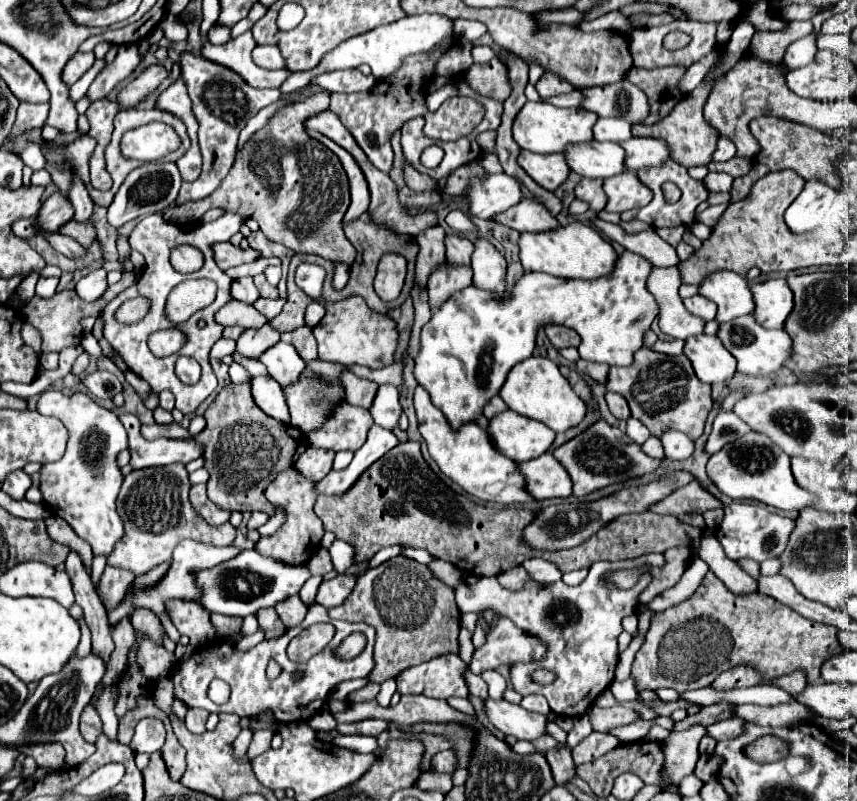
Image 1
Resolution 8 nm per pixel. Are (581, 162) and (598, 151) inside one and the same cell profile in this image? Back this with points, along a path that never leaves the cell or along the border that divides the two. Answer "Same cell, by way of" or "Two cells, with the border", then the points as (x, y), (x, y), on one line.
Same cell, by way of (589, 154)

